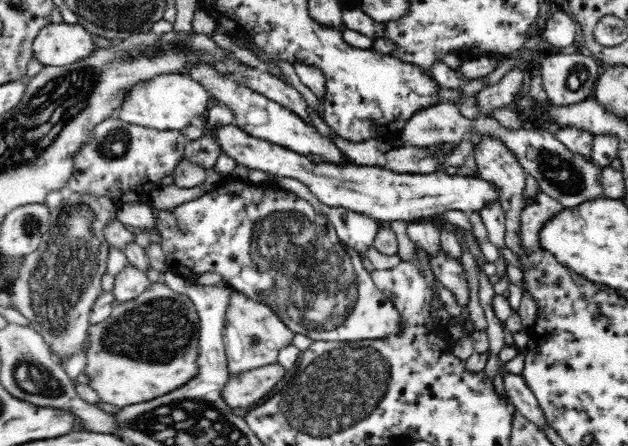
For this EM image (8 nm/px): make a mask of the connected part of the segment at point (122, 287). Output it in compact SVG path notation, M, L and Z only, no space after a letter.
M127 264L114 276L114 289L112 293L115 295L115 304L135 299L142 295L150 287L147 274L133 264Z

